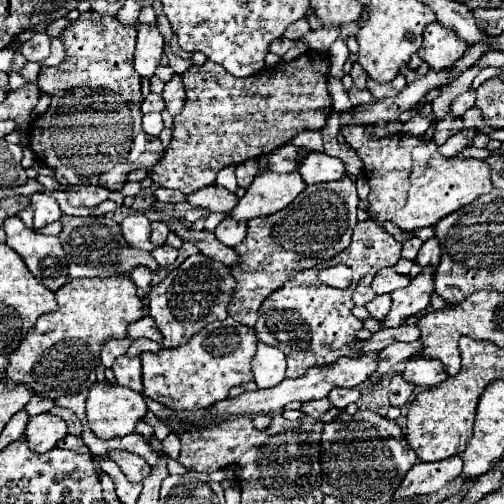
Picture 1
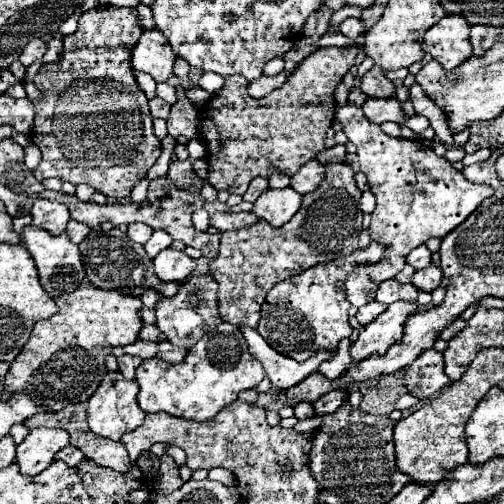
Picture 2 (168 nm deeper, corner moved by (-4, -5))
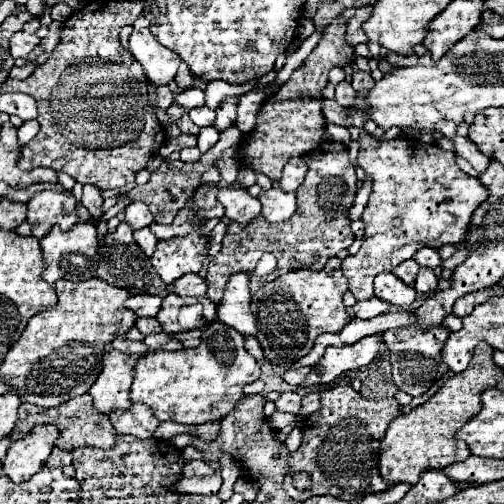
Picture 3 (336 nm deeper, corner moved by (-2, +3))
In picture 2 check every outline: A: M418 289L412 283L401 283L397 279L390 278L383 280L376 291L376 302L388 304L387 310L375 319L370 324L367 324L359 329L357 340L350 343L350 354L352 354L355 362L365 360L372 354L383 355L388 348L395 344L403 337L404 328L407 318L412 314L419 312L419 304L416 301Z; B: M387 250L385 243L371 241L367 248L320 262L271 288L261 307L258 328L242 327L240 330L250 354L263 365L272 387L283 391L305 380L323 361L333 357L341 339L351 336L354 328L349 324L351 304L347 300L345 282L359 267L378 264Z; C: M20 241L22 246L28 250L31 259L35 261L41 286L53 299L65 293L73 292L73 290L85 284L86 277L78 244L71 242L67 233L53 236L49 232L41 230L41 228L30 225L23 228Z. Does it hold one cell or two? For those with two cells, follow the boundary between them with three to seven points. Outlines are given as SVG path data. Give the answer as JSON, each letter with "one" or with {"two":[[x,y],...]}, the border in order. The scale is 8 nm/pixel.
{"A":{"two":[[415,301],[398,299],[388,304]]},"B":{"two":[[257,329],[256,331],[275,349],[299,362],[309,359],[320,350],[333,353]]},"C":"one"}

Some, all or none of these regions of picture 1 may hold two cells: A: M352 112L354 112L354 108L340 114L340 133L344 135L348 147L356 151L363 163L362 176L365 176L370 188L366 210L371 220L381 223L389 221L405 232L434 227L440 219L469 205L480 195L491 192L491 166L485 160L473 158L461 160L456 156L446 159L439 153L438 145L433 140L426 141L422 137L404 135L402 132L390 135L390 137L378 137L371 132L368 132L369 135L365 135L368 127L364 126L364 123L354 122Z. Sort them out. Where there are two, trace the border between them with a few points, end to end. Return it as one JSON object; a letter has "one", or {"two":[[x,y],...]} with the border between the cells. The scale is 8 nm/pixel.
{"A":"one"}

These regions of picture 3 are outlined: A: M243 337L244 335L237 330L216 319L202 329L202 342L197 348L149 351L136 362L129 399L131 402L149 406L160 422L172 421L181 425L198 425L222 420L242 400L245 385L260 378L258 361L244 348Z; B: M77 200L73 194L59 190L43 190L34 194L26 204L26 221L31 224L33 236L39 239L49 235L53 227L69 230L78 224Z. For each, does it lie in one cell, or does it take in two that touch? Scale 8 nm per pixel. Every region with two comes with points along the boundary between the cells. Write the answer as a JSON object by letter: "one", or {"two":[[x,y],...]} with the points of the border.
{"A":"one","B":"one"}

